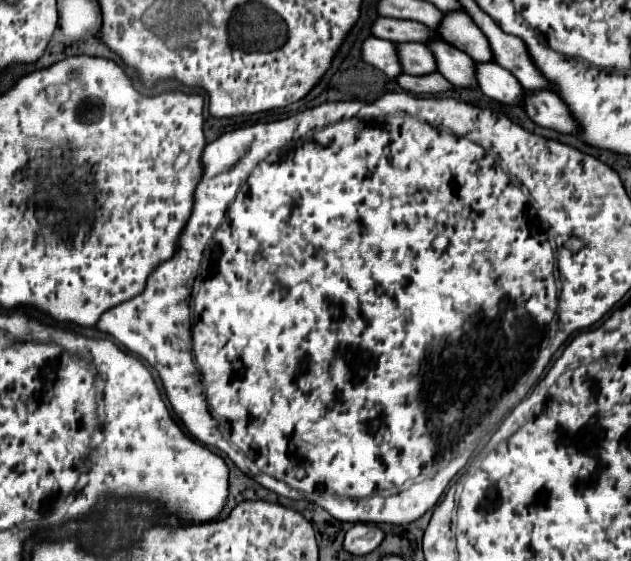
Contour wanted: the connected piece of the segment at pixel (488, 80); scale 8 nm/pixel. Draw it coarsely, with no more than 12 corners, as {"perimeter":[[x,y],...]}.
{"perimeter":[[494,62],[478,64],[480,90],[488,98],[524,106],[526,90]]}

